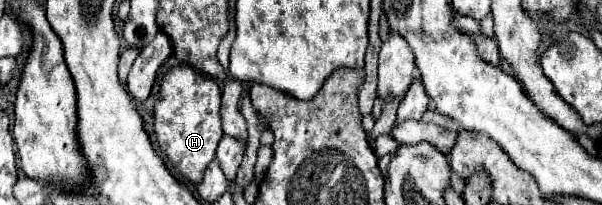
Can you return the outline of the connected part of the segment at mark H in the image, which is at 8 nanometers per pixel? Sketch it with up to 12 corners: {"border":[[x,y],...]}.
{"border":[[189,65],[163,75],[159,149],[193,185],[223,135],[221,89]]}

